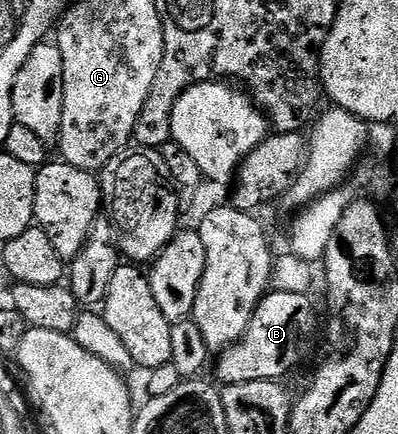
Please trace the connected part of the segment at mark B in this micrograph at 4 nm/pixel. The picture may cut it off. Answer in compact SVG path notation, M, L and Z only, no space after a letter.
M284 291L266 293L255 307L255 315L244 335L231 347L220 350L216 380L226 386L285 379L301 357L301 341L307 340L317 325L309 299L306 294Z

